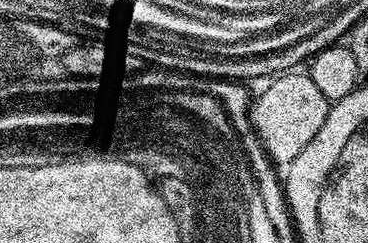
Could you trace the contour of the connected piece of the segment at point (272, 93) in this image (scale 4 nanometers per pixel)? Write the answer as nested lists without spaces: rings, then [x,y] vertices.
[[[307,73],[281,74],[268,84],[269,87],[260,96],[255,96],[250,120],[273,164],[287,165],[298,157],[298,153],[302,153],[302,149],[306,149],[306,145],[310,145],[310,141],[314,141],[314,133],[322,129],[330,100],[322,95]]]

